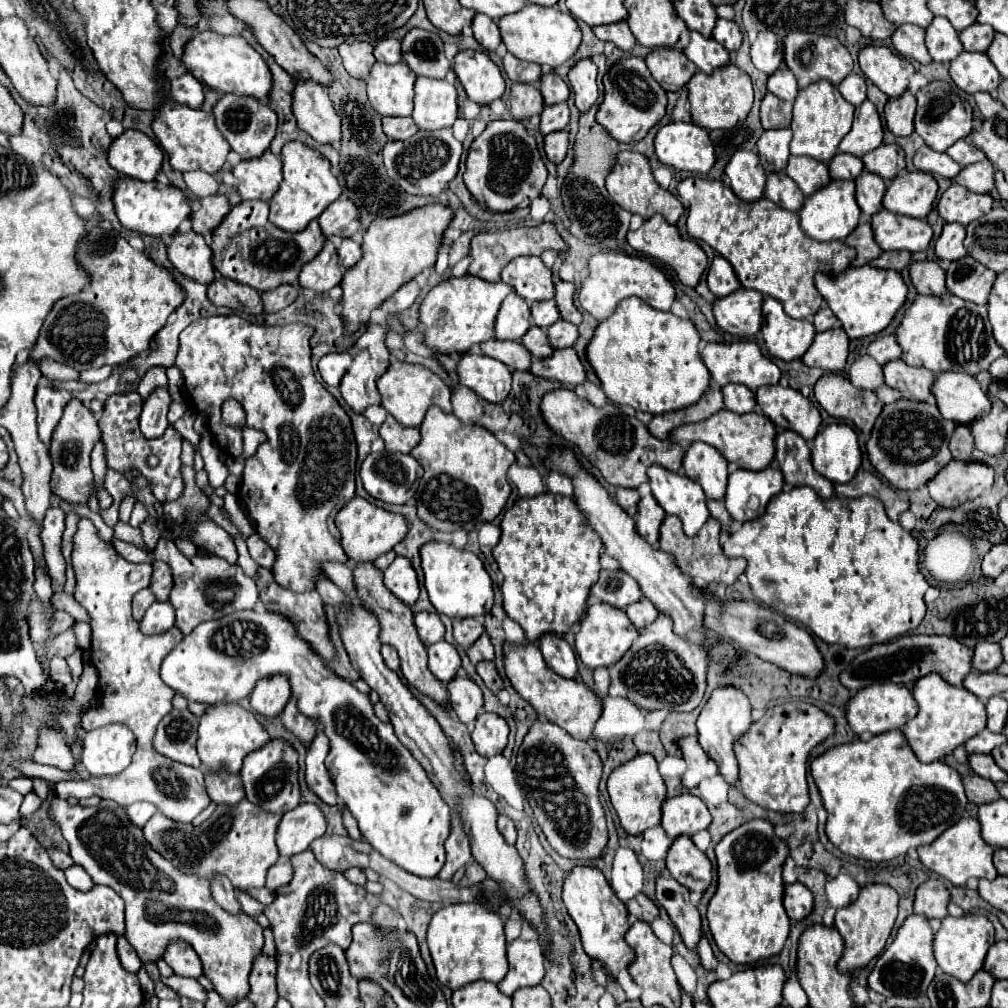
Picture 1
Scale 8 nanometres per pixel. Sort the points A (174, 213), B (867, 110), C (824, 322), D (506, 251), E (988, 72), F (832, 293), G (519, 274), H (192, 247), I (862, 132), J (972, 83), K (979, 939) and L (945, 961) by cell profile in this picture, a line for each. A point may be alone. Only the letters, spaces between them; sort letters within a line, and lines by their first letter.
A
B I
C
D
E J
F
G
H
K L

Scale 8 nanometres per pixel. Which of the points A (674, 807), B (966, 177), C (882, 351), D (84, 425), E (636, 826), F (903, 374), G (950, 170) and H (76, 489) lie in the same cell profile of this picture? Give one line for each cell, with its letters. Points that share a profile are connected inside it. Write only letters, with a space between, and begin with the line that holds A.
A
B
C
D H
E
F
G

